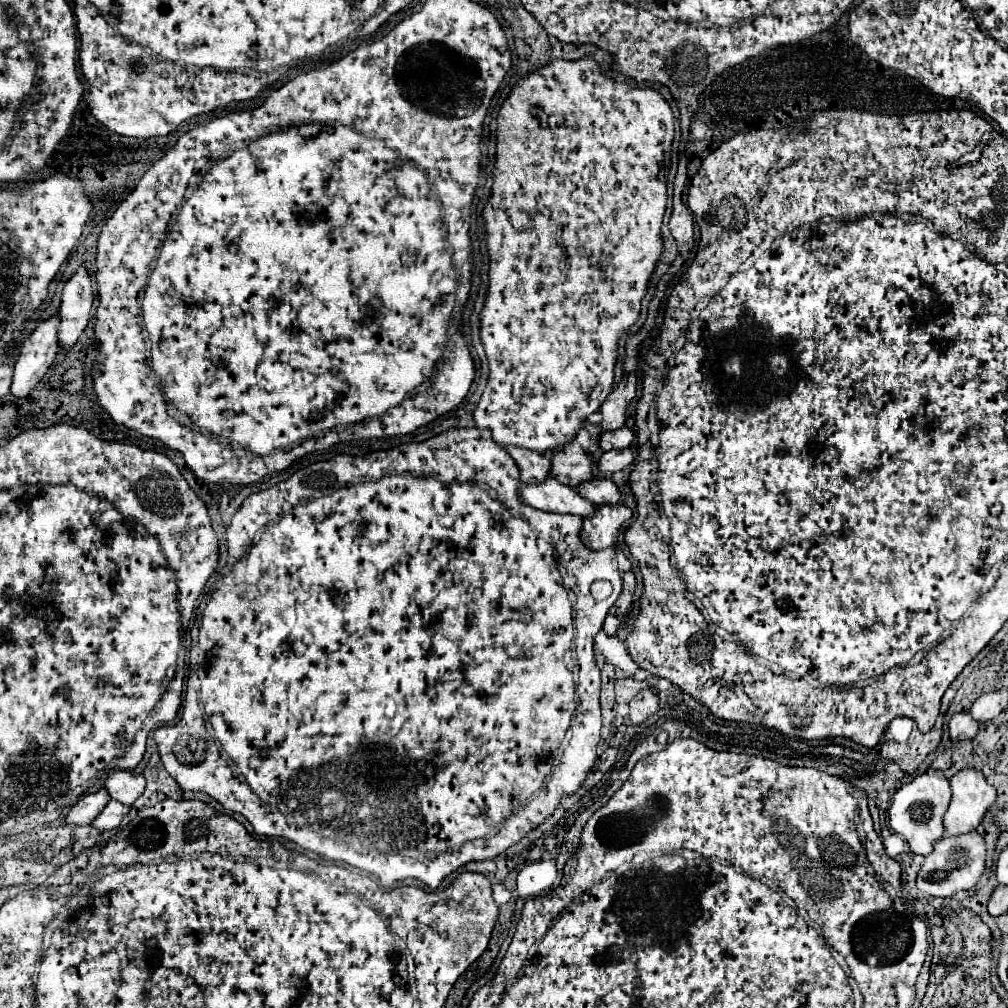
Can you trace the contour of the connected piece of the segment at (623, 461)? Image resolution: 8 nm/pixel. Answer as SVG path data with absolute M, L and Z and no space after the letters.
M625 448L625 450L605 452L605 454L599 458L597 466L599 466L601 472L605 472L605 474L613 474L613 472L619 472L619 470L631 466L633 460L635 460L635 458L633 458L633 452L631 452L629 448Z

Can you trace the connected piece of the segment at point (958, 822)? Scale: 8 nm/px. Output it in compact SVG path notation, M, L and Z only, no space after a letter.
M967 768L951 778L951 790L953 798L943 816L945 832L949 836L973 832L997 798L995 788L985 780L983 772Z

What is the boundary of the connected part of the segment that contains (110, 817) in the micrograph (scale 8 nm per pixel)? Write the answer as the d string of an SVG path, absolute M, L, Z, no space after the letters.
M111 800L111 802L105 806L105 810L95 818L93 826L99 828L99 830L117 828L129 812L131 812L131 806L125 806L125 804L121 804L121 802L117 802L117 800Z

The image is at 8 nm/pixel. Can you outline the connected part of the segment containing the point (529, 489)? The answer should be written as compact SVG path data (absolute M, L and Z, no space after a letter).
M551 476L541 484L521 484L519 498L531 508L557 514L591 516L595 508L589 500L581 498L575 488L569 488Z

